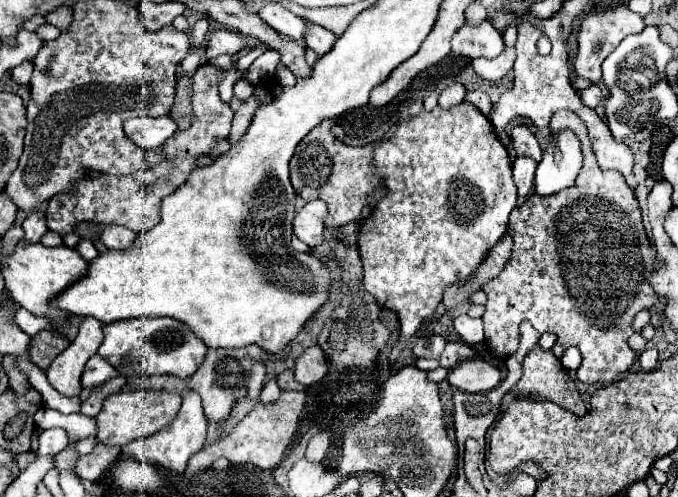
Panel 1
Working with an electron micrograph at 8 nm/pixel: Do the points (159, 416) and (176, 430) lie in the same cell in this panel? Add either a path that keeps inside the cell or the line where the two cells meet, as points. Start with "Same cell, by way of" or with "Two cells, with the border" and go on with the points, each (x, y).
Two cells, with the border (122, 446), (128, 445), (131, 441), (153, 435), (153, 433), (169, 425), (181, 408), (182, 397), (180, 394)

